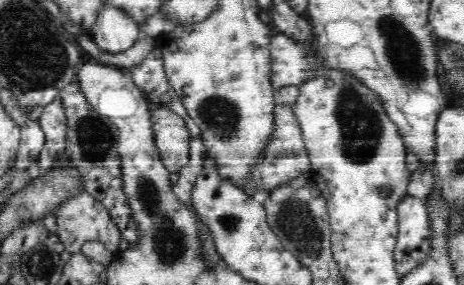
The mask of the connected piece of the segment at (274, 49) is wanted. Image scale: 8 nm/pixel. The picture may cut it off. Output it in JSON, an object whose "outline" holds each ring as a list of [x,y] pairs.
{"outline":[[[278,34],[270,41],[269,83],[273,91],[285,86],[297,86],[309,75],[309,58],[305,58],[302,49],[295,42]]]}

